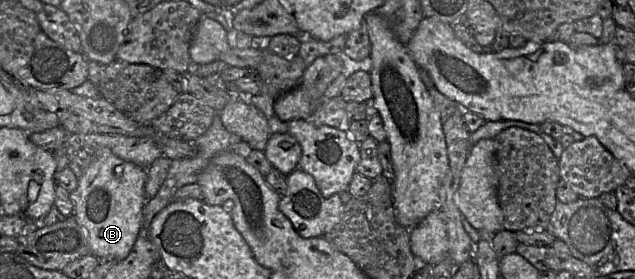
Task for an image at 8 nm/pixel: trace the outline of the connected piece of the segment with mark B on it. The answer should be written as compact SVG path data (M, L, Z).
M100 149L93 161L78 179L77 187L70 193L76 222L86 233L90 254L99 261L120 261L125 259L138 235L146 204L145 182L147 169L114 155L110 149Z

